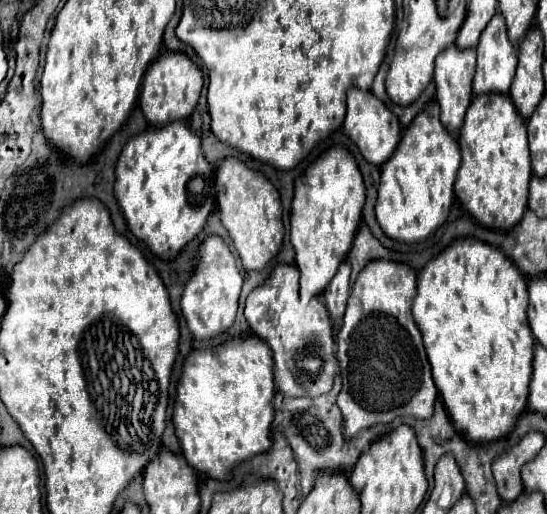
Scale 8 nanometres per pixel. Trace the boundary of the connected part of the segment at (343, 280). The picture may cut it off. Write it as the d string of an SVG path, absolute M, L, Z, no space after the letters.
M343 262L339 266L339 272L333 276L331 284L323 292L325 306L335 322L339 322L345 314L345 306L349 298L349 280L351 280L351 266L349 262Z

